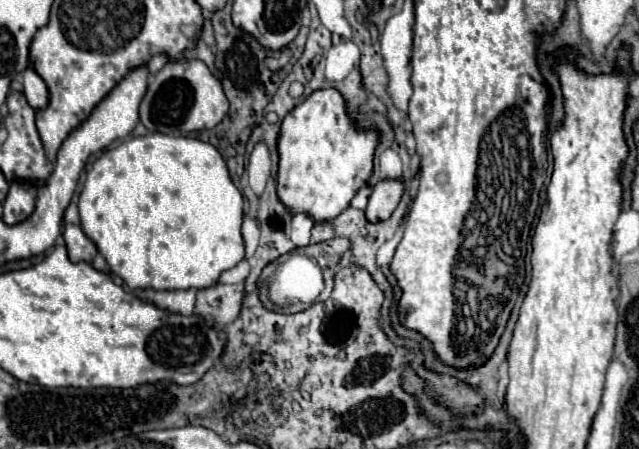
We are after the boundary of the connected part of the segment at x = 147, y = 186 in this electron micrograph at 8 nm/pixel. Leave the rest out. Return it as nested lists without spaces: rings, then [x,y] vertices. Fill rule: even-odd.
[[[147,133],[143,137],[133,137],[129,141],[119,143],[117,147],[105,151],[101,157],[95,159],[95,163],[87,171],[87,179],[85,179],[81,197],[79,197],[79,215],[81,215],[81,229],[87,233],[87,237],[91,237],[91,241],[95,241],[99,253],[105,257],[111,271],[115,275],[119,275],[131,291],[145,289],[145,287],[149,287],[149,289],[191,289],[191,287],[205,289],[205,287],[211,287],[223,271],[233,269],[245,257],[245,245],[243,245],[243,237],[241,237],[243,197],[237,191],[237,187],[233,185],[221,153],[211,143],[205,143],[199,139],[173,137],[173,135],[165,135],[165,133]]]

